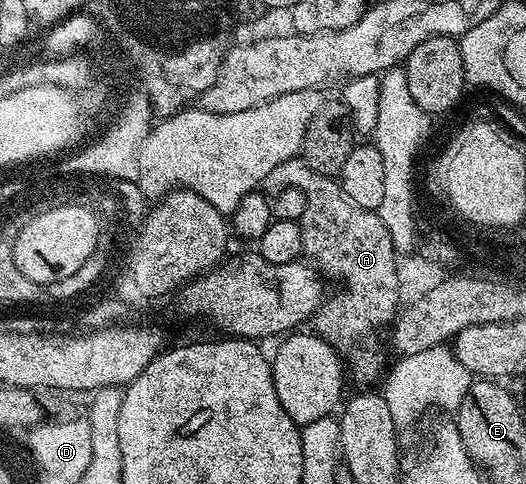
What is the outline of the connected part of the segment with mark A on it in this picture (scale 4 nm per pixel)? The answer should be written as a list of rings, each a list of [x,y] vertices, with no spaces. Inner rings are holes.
[[[297,156],[278,163],[274,168],[270,168],[265,178],[268,180],[268,189],[264,194],[270,190],[275,190],[276,193],[282,192],[282,188],[293,186],[302,188],[302,192],[306,192],[306,200],[310,204],[316,205],[317,202],[318,205],[324,206],[328,202],[328,270],[334,277],[344,281],[344,290],[338,291],[337,294],[329,293],[321,301],[316,313],[310,319],[310,326],[319,338],[329,342],[336,349],[336,353],[346,359],[351,381],[352,378],[356,382],[372,382],[376,377],[379,379],[386,370],[384,354],[380,350],[368,350],[368,337],[383,326],[384,329],[391,327],[402,306],[400,281],[396,275],[398,255],[396,249],[392,247],[390,232],[386,232],[386,224],[382,224],[377,211],[358,208],[358,204],[351,202],[342,192],[339,181],[333,175],[314,172],[314,168],[310,168],[310,164],[304,161],[303,157]]]

